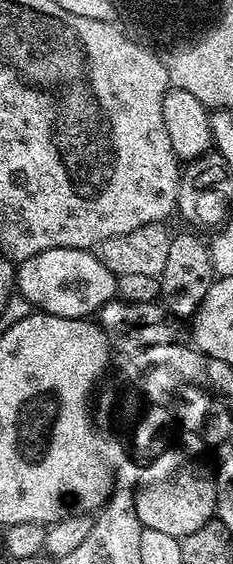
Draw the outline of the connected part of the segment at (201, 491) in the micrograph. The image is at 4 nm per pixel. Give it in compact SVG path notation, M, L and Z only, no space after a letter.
M186 436L182 448L171 446L151 464L141 469L142 481L134 492L136 514L143 528L161 530L179 538L200 530L215 519L216 490L214 473L198 461L202 452L202 440L198 436Z

